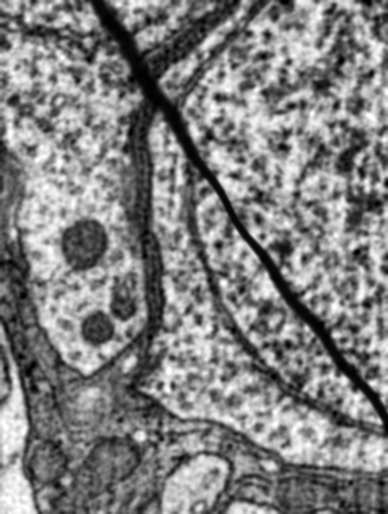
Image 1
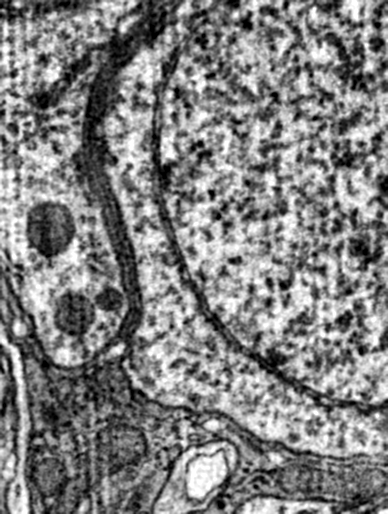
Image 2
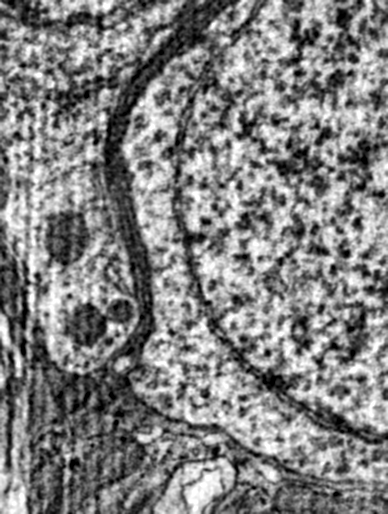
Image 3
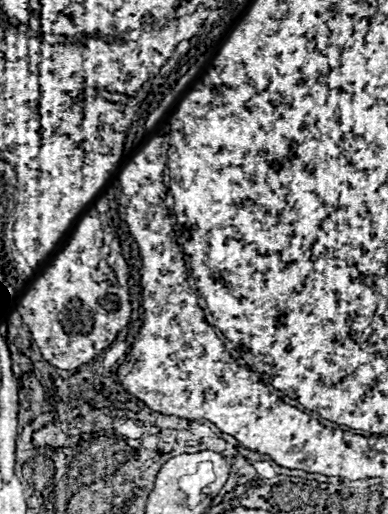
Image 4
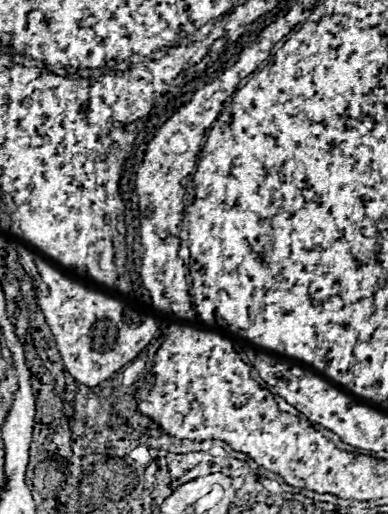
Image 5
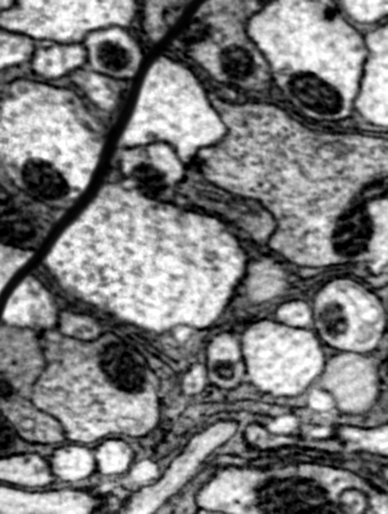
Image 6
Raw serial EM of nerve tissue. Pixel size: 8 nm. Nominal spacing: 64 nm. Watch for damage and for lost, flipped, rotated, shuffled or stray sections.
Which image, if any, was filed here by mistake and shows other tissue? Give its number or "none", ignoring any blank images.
6

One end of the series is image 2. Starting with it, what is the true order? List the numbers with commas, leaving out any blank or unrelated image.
2, 3, 4, 5, 1

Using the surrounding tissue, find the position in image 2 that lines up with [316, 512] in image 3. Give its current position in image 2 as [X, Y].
[319, 489]

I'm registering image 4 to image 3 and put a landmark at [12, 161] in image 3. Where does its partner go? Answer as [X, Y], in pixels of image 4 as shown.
[23, 170]

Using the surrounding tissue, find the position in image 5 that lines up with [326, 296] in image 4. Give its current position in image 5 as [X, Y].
[334, 347]

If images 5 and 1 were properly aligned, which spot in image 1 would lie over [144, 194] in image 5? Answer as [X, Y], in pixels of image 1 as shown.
[152, 143]

